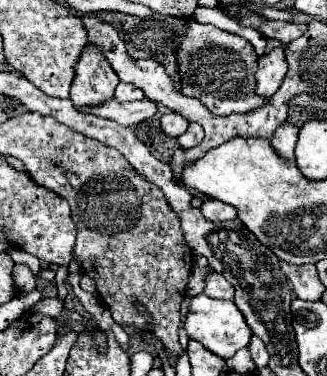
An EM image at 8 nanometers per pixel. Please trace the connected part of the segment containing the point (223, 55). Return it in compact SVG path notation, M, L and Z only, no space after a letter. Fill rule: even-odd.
M187 18L189 28L185 36L179 38L179 74L183 78L181 92L201 100L213 114L227 116L237 112L249 112L265 106L269 100L261 98L255 88L257 52L249 40L235 34L223 32L215 26L203 26Z

